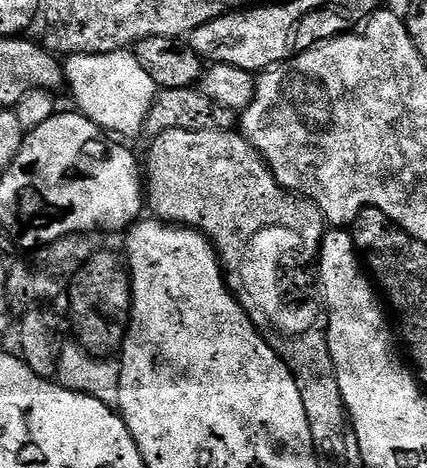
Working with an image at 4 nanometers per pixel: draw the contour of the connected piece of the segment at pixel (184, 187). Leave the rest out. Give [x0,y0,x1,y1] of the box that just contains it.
[146,129,326,261]

